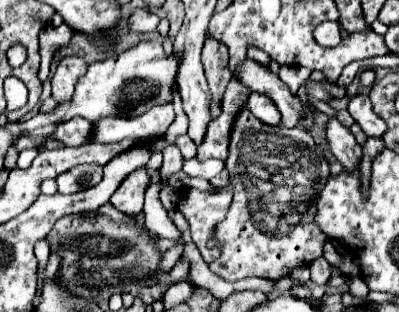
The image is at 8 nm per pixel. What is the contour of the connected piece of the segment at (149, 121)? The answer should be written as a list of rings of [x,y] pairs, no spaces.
[[[172,102],[156,104],[140,116],[106,116],[92,124],[92,144],[114,144],[126,138],[138,140],[146,136],[158,136],[174,122]]]

